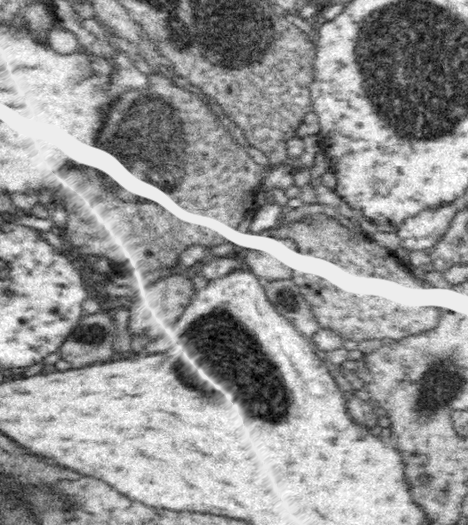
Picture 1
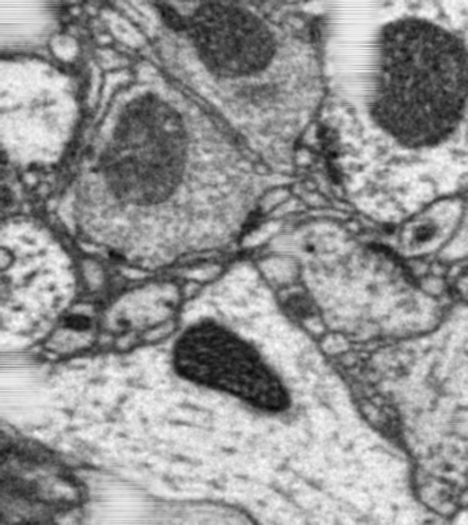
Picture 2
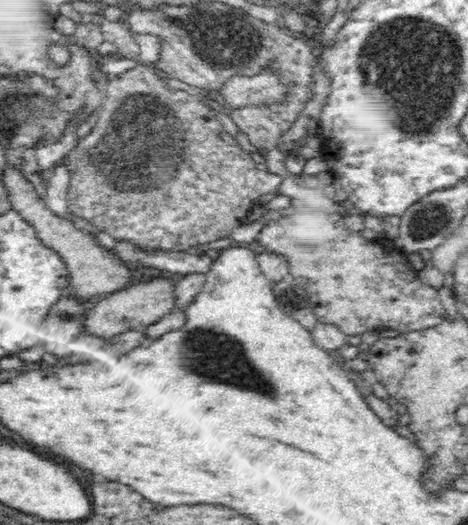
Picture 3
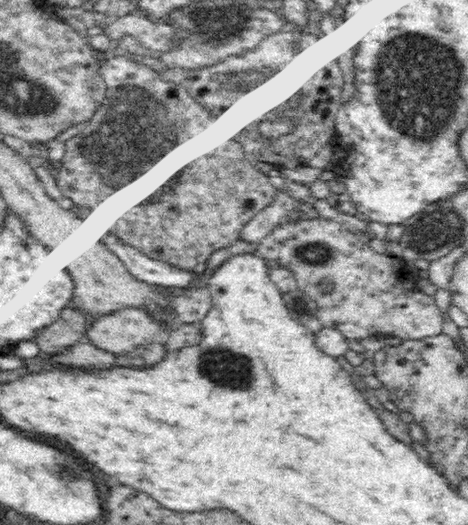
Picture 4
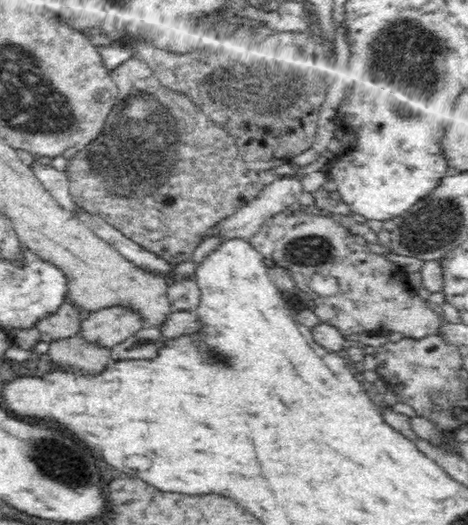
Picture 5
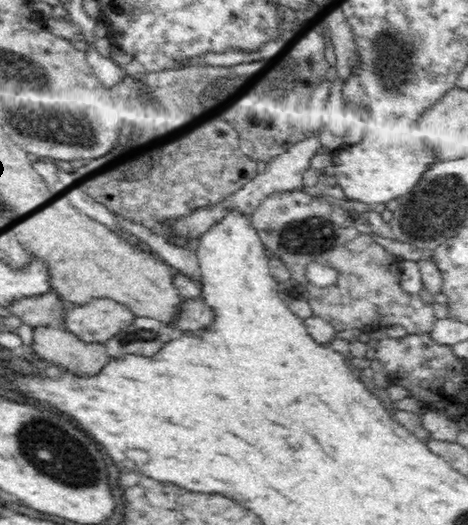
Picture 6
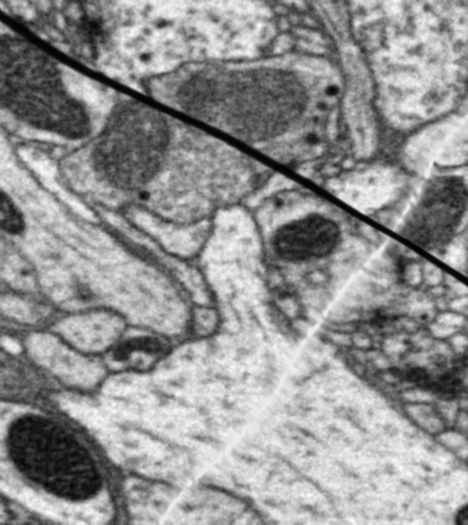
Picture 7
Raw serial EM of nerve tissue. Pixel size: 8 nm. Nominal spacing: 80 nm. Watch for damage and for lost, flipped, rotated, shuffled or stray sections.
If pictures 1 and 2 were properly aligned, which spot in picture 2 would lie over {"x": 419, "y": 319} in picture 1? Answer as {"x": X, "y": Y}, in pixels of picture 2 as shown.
{"x": 423, "y": 315}

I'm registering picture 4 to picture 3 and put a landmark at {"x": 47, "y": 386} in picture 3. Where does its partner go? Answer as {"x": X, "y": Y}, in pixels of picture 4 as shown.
{"x": 47, "y": 383}

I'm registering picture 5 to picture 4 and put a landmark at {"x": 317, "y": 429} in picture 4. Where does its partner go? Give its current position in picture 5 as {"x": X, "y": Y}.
{"x": 314, "y": 422}

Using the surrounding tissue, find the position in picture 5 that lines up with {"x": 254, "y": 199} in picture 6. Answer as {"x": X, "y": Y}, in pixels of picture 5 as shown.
{"x": 255, "y": 213}

